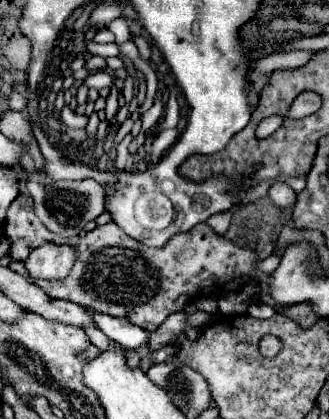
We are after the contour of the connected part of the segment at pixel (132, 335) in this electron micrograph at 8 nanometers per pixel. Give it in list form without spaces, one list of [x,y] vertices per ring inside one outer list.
[[[88,311],[96,327],[112,341],[120,343],[124,349],[138,349],[140,345],[148,343],[148,331],[142,327],[132,325],[128,319],[118,319],[110,315],[100,315],[96,311]]]

